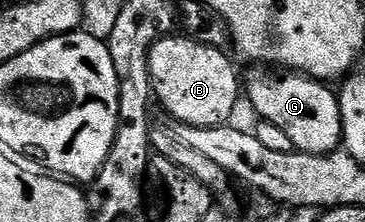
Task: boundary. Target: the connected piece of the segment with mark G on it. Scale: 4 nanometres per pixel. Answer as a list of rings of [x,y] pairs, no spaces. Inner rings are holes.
[[[255,67],[252,70],[245,77],[245,96],[252,101],[262,120],[275,124],[280,131],[285,131],[285,135],[289,135],[296,151],[325,155],[336,152],[342,146],[339,98],[330,84],[294,71],[280,75],[267,67]]]

